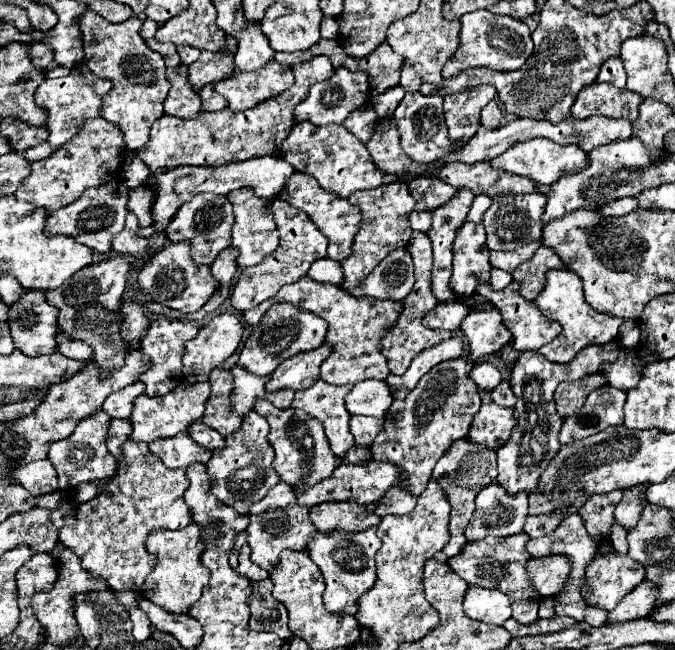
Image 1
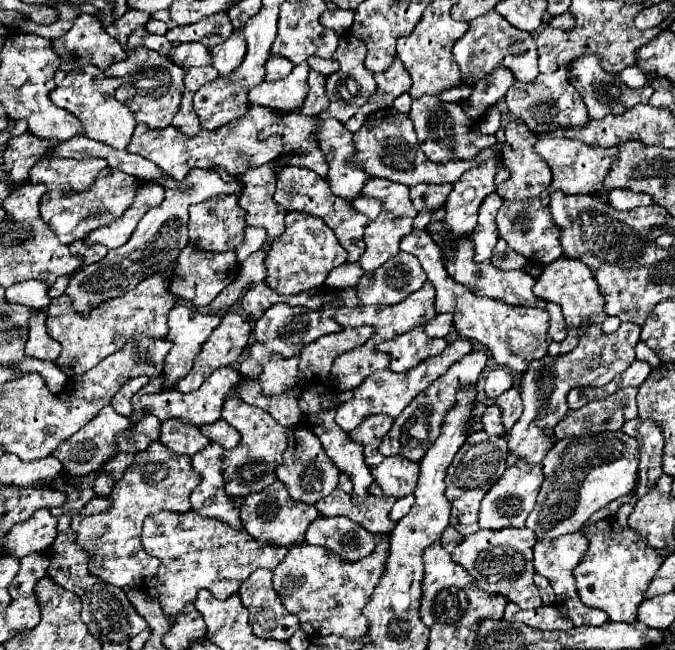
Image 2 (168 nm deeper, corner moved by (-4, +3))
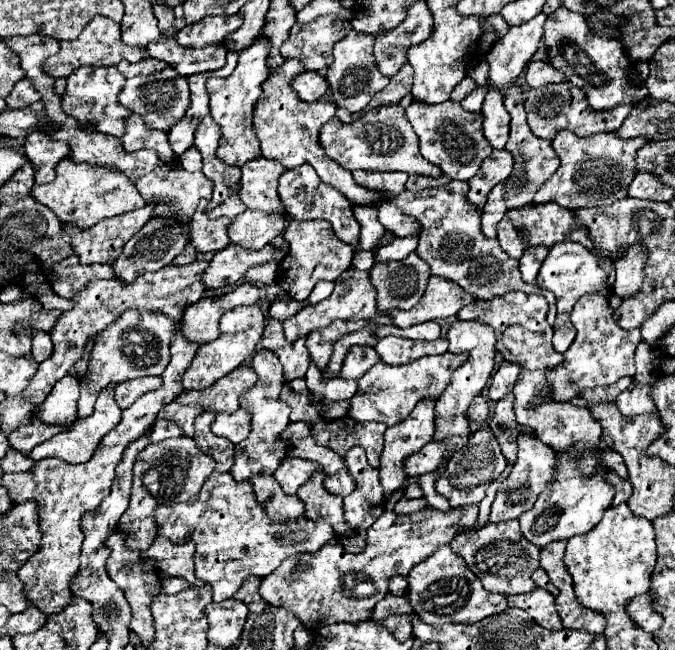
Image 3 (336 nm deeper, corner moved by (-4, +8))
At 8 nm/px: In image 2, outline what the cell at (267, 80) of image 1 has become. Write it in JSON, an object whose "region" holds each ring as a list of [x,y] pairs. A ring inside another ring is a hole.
{"region":[[[308,63],[296,65],[286,79],[274,83],[262,81],[254,89],[250,89],[248,99],[252,105],[264,105],[270,109],[282,111],[300,109],[300,105],[304,105],[304,99],[308,95],[308,73],[310,73]]]}

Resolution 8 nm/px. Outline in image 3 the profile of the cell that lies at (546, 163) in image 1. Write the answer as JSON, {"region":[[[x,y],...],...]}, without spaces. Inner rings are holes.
{"region":[[[558,132],[552,140],[552,148],[560,158],[558,170],[540,186],[534,202],[556,200],[560,206],[576,210],[584,206],[608,206],[626,196],[626,188],[636,174],[636,152],[646,144],[644,138],[618,138],[610,132],[580,138],[572,132]]]}

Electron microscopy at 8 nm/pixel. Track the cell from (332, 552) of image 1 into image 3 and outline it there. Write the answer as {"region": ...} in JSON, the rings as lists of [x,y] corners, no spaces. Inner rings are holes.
{"region":[[[324,474],[314,476],[298,490],[298,498],[306,504],[304,516],[308,516],[308,520],[312,522],[328,522],[336,532],[338,540],[356,536],[356,530],[348,526],[344,520],[342,498],[326,492],[322,486],[322,480],[324,480]]]}

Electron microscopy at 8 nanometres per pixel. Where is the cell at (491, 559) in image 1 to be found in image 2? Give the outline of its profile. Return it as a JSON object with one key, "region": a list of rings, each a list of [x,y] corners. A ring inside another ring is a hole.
{"region":[[[504,527],[498,531],[480,529],[472,535],[468,535],[452,553],[452,559],[460,563],[478,583],[480,589],[490,593],[500,593],[508,597],[512,603],[520,605],[522,609],[536,609],[542,605],[542,599],[538,595],[538,589],[534,585],[534,563],[532,563],[532,547],[536,543],[536,537],[532,529],[522,527]]]}

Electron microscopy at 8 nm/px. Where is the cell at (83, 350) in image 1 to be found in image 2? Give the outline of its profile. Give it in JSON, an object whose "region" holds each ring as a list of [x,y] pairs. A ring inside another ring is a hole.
{"region":[[[156,273],[140,281],[132,291],[108,299],[94,307],[88,317],[80,315],[68,295],[52,299],[46,311],[46,329],[52,339],[62,345],[62,353],[56,359],[56,365],[68,375],[76,377],[98,365],[104,357],[116,353],[128,337],[138,337],[140,333],[148,337],[164,337],[168,333],[168,313],[176,305],[178,297],[170,291],[170,275]]]}

